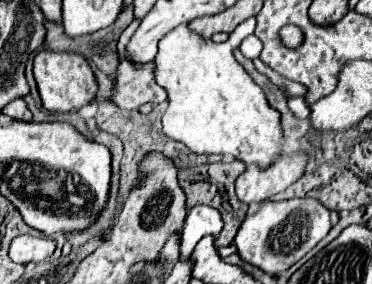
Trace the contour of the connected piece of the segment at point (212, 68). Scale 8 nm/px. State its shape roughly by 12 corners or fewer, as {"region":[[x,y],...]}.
{"region":[[158,43],[162,131],[194,153],[270,167],[280,113],[224,43]]}

